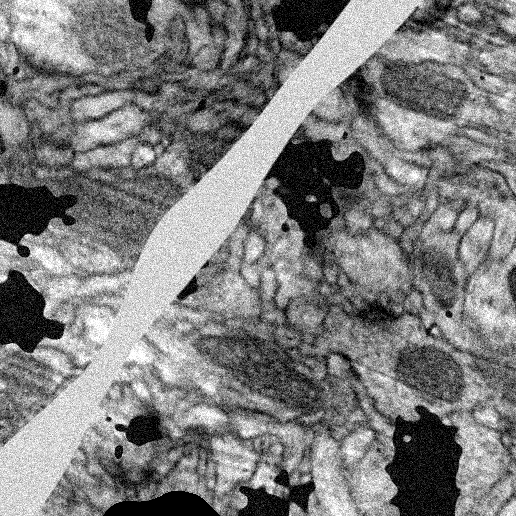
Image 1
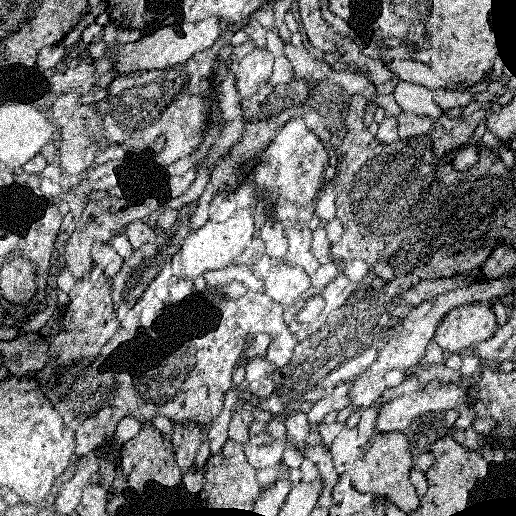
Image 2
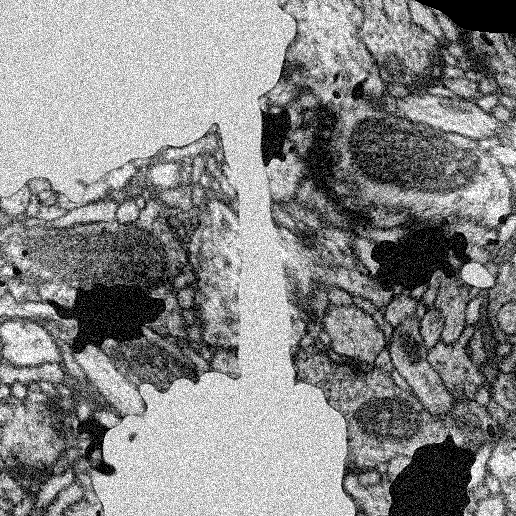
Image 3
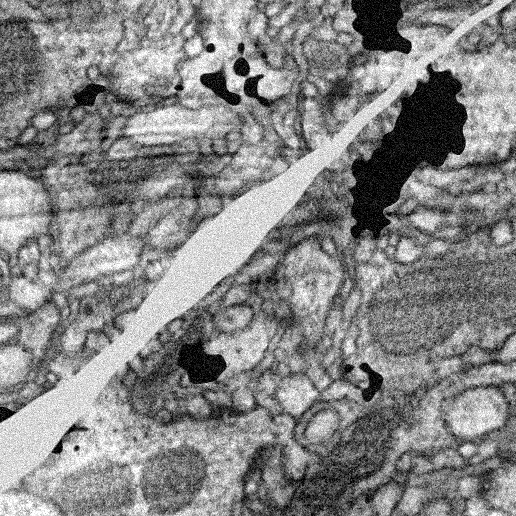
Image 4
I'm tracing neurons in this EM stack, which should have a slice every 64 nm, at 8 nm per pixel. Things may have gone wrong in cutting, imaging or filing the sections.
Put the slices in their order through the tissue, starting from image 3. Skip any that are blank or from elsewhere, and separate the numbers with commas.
3, 1, 2, 4

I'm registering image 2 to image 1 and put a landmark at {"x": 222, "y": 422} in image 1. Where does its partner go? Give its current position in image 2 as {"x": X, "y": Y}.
{"x": 386, "y": 419}

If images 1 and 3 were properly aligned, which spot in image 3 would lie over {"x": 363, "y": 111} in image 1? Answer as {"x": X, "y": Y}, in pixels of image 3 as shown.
{"x": 311, "y": 177}

